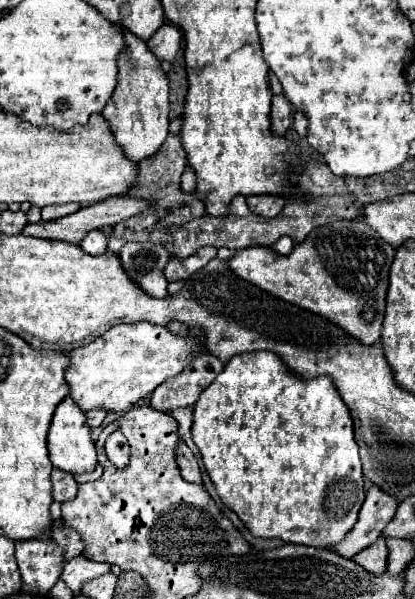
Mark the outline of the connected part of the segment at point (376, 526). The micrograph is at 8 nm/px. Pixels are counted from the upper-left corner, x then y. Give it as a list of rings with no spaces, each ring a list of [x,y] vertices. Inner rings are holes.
[[[373,485],[367,491],[365,503],[359,511],[359,521],[355,523],[351,533],[347,533],[347,537],[339,545],[333,545],[331,549],[335,549],[337,553],[343,553],[343,557],[353,559],[359,551],[363,551],[365,547],[369,547],[379,539],[383,525],[391,521],[391,517],[397,511],[397,505],[399,503],[395,497],[387,495],[377,485]]]

